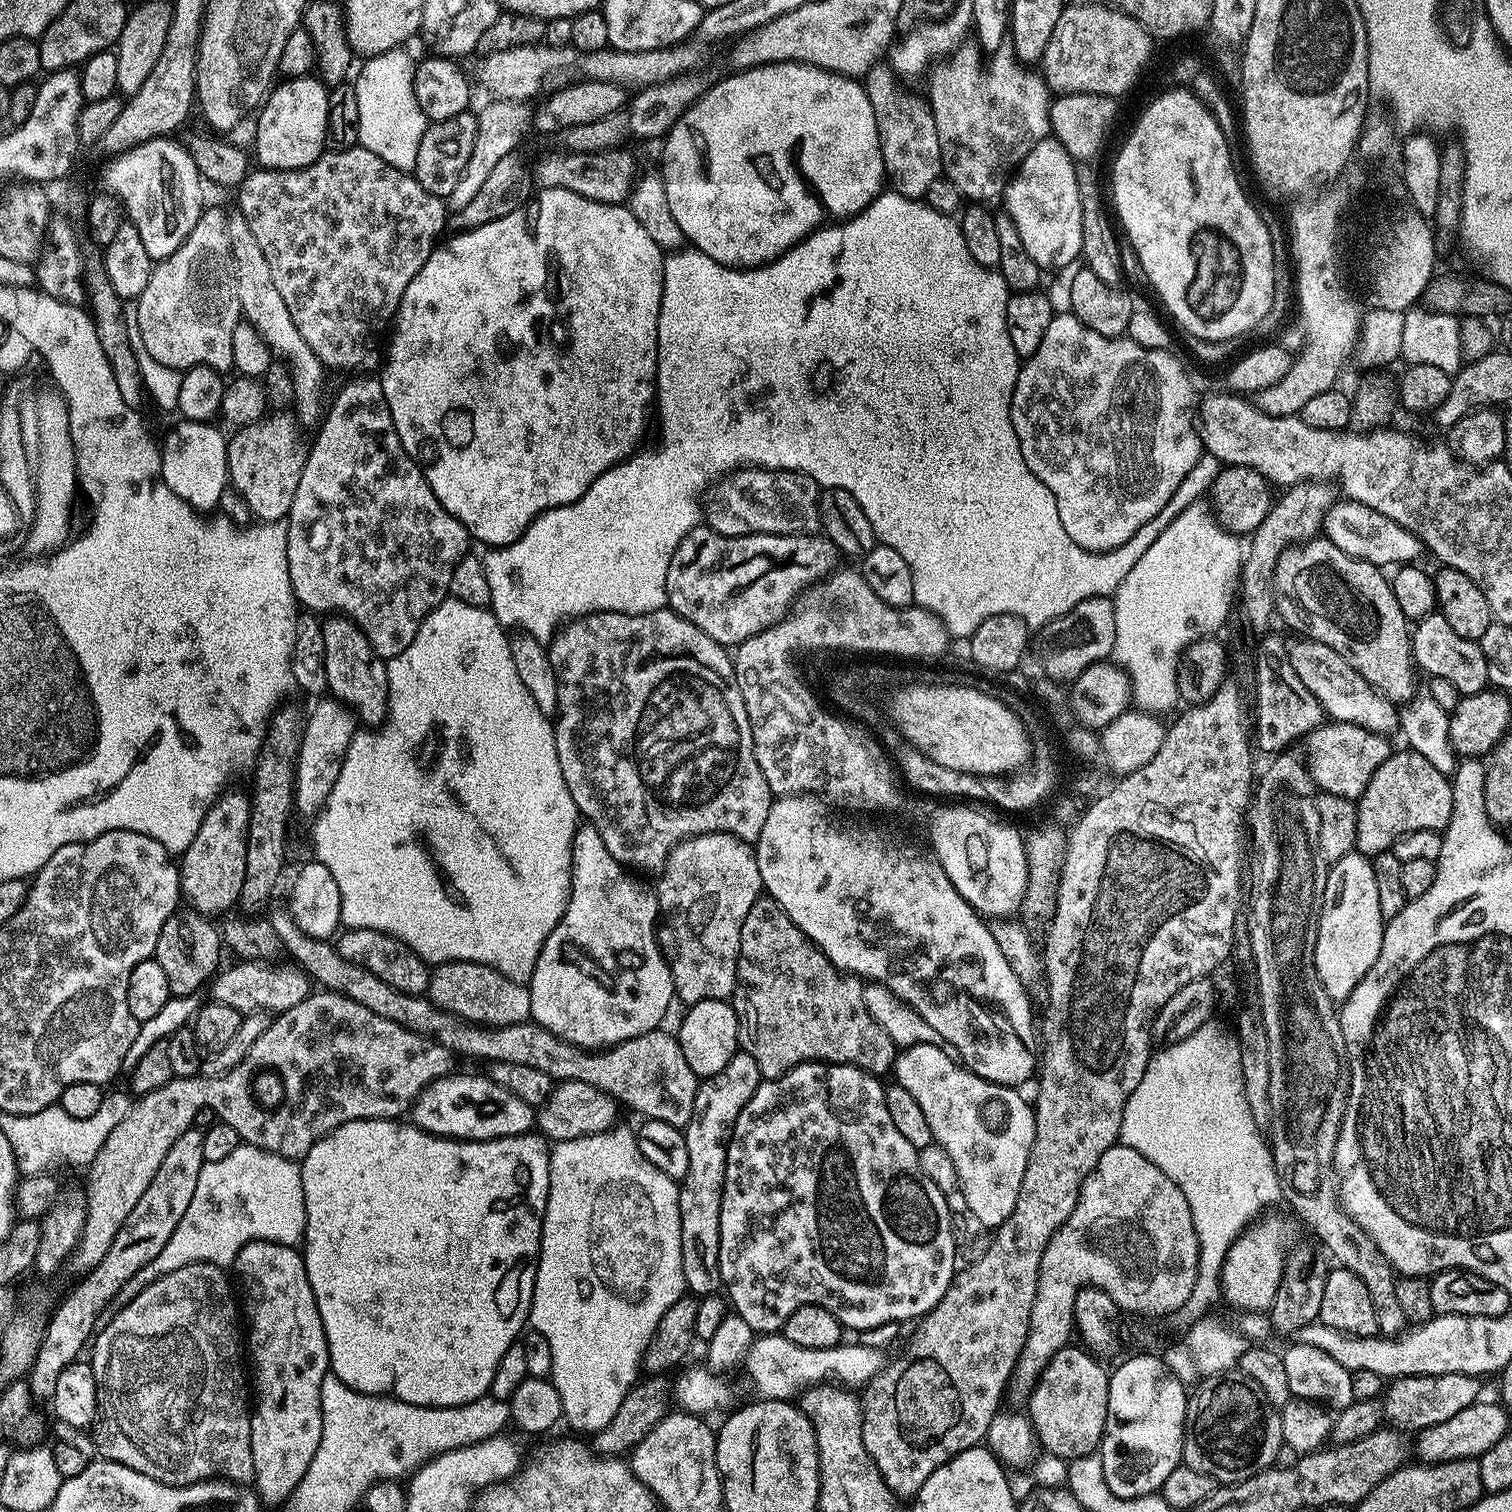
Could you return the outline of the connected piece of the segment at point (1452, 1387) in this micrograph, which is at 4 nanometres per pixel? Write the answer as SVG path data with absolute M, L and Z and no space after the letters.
M1466 1374L1395 1377L1382 1393L1383 1419L1387 1423L1389 1420L1393 1429L1418 1434L1438 1422L1446 1422L1446 1418L1454 1418L1458 1410L1466 1410L1466 1406L1477 1403L1481 1399L1480 1384L1477 1377Z

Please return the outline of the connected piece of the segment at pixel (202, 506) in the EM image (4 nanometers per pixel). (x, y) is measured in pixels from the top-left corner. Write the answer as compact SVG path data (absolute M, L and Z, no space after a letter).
M181 419L178 422L161 441L160 475L166 486L173 490L174 494L186 500L192 508L199 512L211 511L219 505L222 490L228 486L227 437L216 428L217 425L207 421Z

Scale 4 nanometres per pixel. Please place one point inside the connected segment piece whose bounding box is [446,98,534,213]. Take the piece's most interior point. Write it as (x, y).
(502, 125)

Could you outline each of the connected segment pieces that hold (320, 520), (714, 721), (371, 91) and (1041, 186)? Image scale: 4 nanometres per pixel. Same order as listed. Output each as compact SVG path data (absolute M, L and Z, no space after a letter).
M375 375L373 376L360 376L357 380L352 380L348 384L344 385L340 393L332 400L332 405L328 408L328 417L324 420L324 425L320 428L320 433L316 436L316 441L311 441L308 457L306 458L306 466L302 466L302 478L298 478L298 494L294 494L294 506L290 506L286 517L286 523L288 525L288 541L286 542L286 558L288 559L288 565L290 566L290 582L292 583L292 589L296 595L297 601L307 611L313 614L339 614L348 617L352 620L360 629L366 634L366 638L370 642L373 653L379 659L387 662L393 660L398 654L402 654L402 650L406 650L406 646L410 646L410 642L414 642L414 634L418 634L418 630L422 626L424 619L430 615L434 609L436 609L443 600L449 599L450 593L448 587L450 586L450 578L454 575L454 566L458 566L458 562L464 557L469 555L470 537L468 531L462 526L462 522L458 522L458 518L454 518L448 513L442 506L442 502L438 502L438 498L434 498L434 490L430 490L430 486L426 482L424 472L415 462L410 458L410 454L406 454L406 450L402 446L402 442L398 438L398 430L394 430L394 418L390 418L390 406L386 406L386 394L382 390L382 382Z
M663 607L656 612L642 614L590 612L586 616L569 619L553 635L547 649L558 682L554 717L558 766L562 766L562 778L566 778L566 786L570 790L570 798L574 798L577 813L583 819L584 816L588 819L585 821L591 828L598 830L598 838L606 842L606 850L610 850L618 863L629 870L663 869L675 844L690 836L701 836L707 832L730 832L740 840L749 842L755 842L760 837L774 797L758 766L758 758L754 758L750 718L746 718L746 706L742 702L742 690L738 690L734 660L725 645L714 642L714 638L702 634L698 626L694 626L677 612Z
M403 47L392 48L377 56L367 57L354 76L358 98L359 147L378 154L382 162L390 162L398 170L411 173L418 162L418 146L429 126L428 115L418 104L414 78L416 64L404 53Z
M1049 138L1038 142L1030 150L1030 154L1026 154L1026 158L1021 160L1019 168L1016 169L1014 175L1009 179L1004 186L1002 193L1003 211L1008 213L1008 217L1014 222L1014 226L1018 230L1018 238L1022 238L1022 246L1026 246L1026 254L1030 254L1030 258L1034 258L1034 262L1038 262L1041 270L1048 268L1064 268L1067 264L1075 265L1082 256L1082 202L1078 198L1078 182L1076 181L1076 166L1077 161L1073 160L1070 153L1066 150L1066 146L1062 146L1062 142L1058 142L1054 138Z

